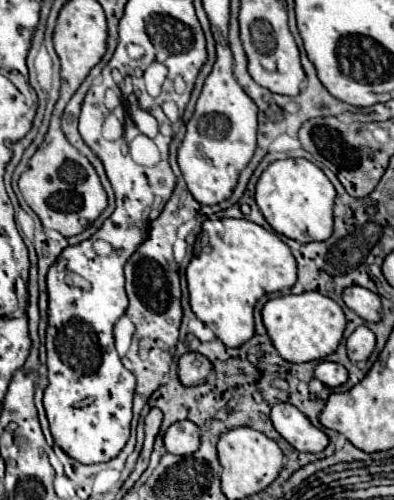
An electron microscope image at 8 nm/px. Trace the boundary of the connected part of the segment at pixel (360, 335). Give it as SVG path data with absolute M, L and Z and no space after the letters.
M357 326L347 338L347 354L351 362L367 360L375 348L375 334L367 326Z

